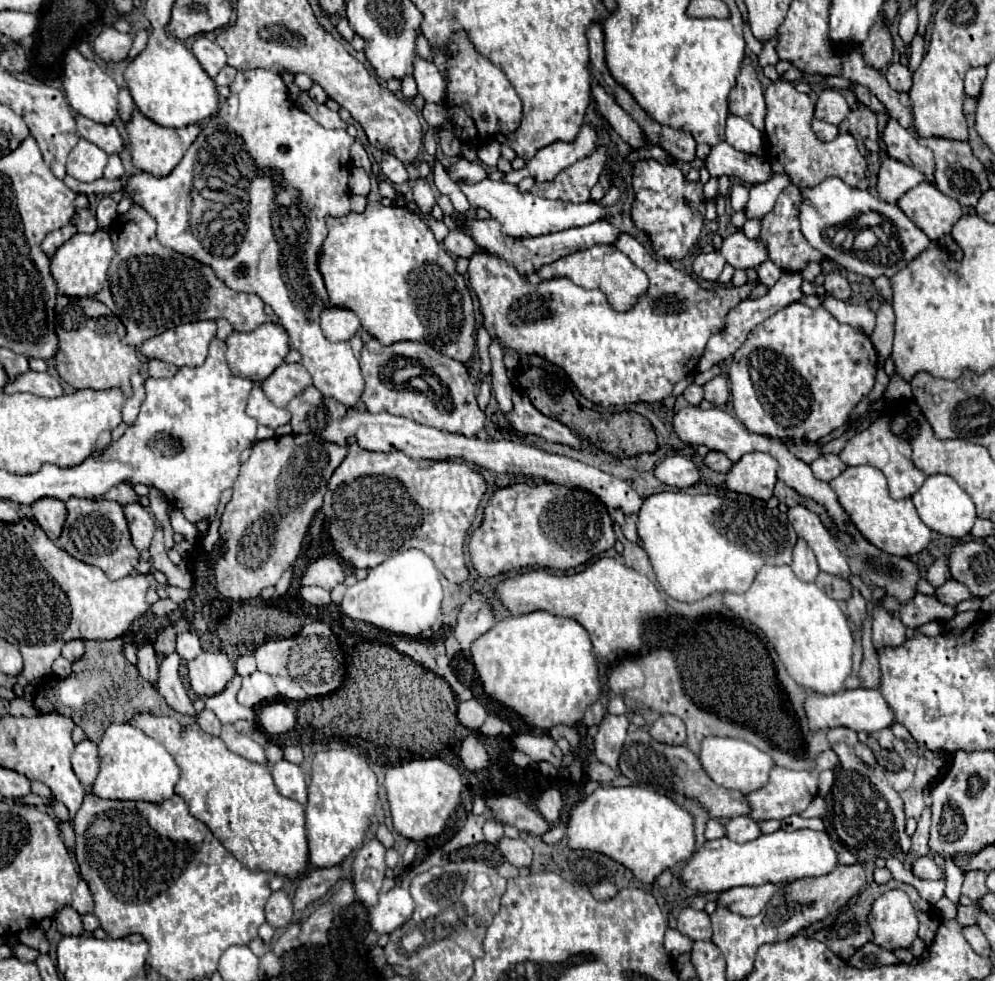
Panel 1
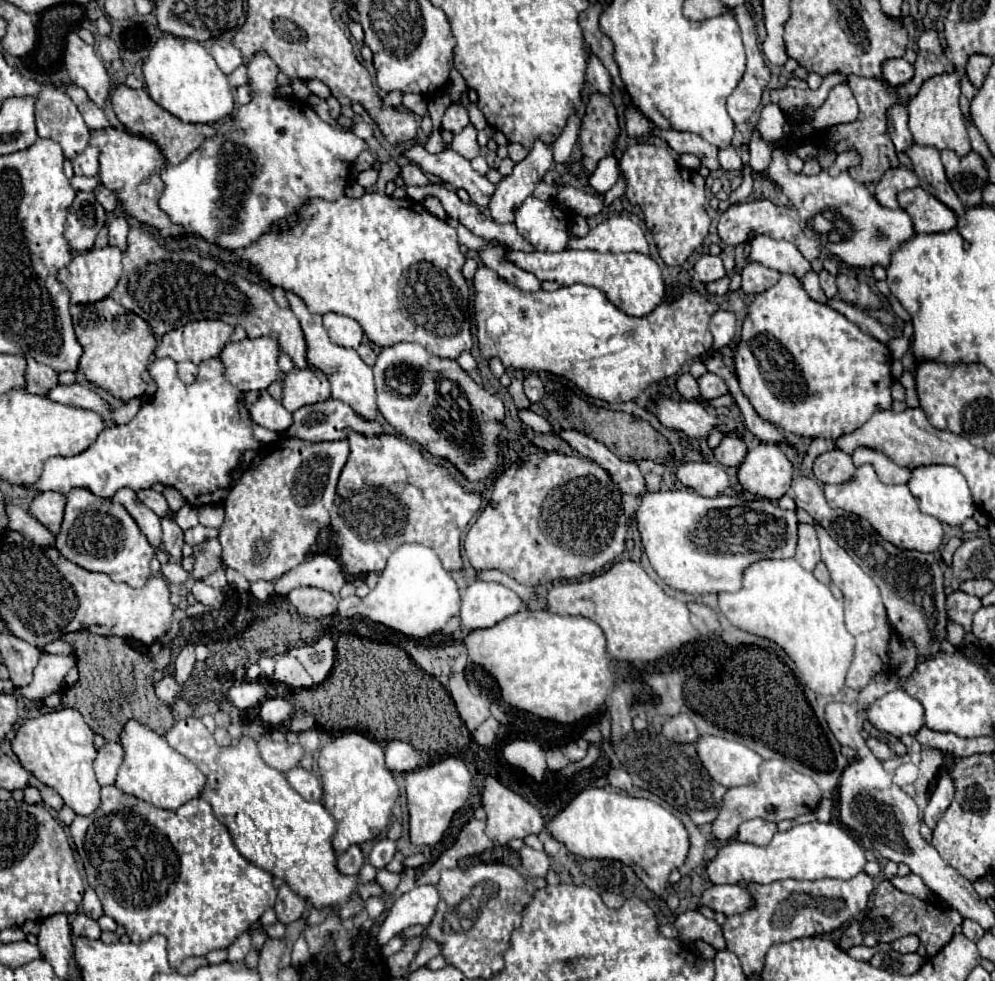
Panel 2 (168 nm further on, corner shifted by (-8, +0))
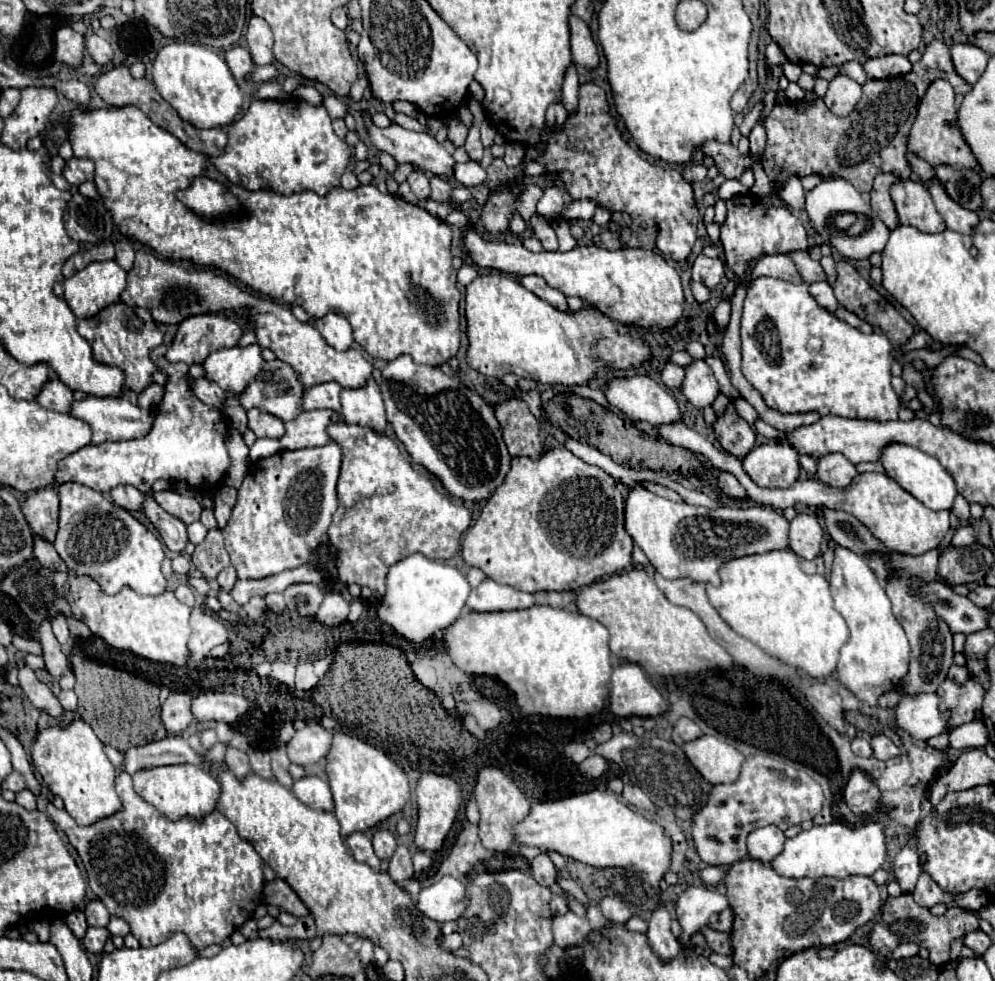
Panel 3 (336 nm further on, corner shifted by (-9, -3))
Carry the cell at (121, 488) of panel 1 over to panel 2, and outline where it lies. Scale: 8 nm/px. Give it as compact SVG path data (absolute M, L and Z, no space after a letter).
M139 490L137 492L137 496L139 496L139 500L145 504L145 506L149 506L157 516L169 516L169 514L173 514L173 510L169 508L169 504L167 504L167 500L165 500L165 496L163 494L159 494L159 492L155 492L155 490Z

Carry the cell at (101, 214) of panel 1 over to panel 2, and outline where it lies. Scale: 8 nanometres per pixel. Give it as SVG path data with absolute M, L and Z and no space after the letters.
M97 186L97 190L93 190L93 194L95 194L95 198L101 202L101 206L107 210L107 212L113 212L115 210L115 206L117 206L117 198L115 198L115 194L111 192L111 190L107 190L105 186Z

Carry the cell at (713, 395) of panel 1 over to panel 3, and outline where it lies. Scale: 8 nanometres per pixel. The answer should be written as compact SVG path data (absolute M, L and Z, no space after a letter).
M694 361L686 369L686 381L682 385L682 393L696 409L706 409L720 395L720 385L704 361Z

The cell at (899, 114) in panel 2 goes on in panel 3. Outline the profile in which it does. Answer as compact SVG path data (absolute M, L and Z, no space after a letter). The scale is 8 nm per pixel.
M906 153L906 159L908 159L912 171L920 177L922 183L928 181L928 179L932 179L932 175L934 175L934 167L932 167L930 163L926 163L922 157L918 157L918 155L914 155L914 153Z

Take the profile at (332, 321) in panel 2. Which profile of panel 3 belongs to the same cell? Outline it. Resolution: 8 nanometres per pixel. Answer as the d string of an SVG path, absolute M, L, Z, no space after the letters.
M328 313L328 315L324 315L318 321L316 329L322 333L322 337L326 339L326 343L332 345L338 351L346 351L354 343L352 327L350 327L350 323L348 323L348 319L344 315Z

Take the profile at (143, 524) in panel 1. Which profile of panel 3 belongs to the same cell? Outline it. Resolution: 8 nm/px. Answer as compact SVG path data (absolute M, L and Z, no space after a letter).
M132 485L114 487L110 491L110 497L118 507L122 507L126 511L142 511L144 509L144 495L138 489L134 489Z

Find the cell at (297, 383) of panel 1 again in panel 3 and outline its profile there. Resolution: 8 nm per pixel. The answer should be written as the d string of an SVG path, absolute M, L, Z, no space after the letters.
M334 381L308 387L302 393L300 407L302 409L334 409L334 411L340 411L340 401L338 401L340 389L342 387Z

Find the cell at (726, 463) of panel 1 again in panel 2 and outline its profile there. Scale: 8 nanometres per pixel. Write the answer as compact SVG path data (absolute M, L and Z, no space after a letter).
M727 432L721 444L713 450L715 460L723 466L739 466L747 454L747 446L737 432Z

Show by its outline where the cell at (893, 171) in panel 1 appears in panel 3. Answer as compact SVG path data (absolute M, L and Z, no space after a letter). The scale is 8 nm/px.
M880 173L874 179L874 189L872 189L872 209L890 229L894 229L898 225L896 207L890 197L890 187L896 181L898 181L898 177L894 173Z

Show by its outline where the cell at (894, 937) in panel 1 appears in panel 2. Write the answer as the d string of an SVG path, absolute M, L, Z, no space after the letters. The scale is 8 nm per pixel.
M903 936L903 938L895 940L891 946L893 946L893 950L897 950L897 952L901 952L901 954L917 952L917 948L919 948L919 938L917 938L917 936Z

